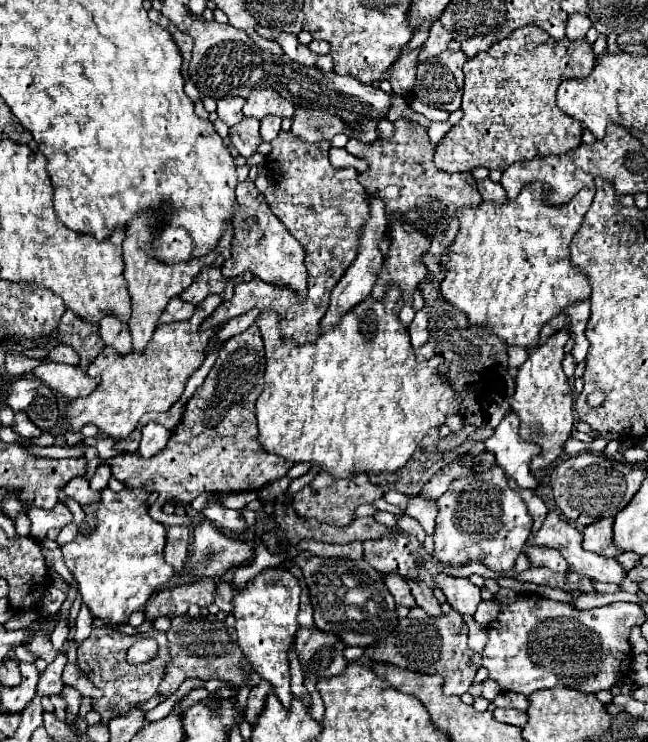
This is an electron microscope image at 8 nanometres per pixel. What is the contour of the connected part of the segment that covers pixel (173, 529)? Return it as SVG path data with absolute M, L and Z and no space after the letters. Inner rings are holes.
M170 526L164 558L176 572L180 572L184 566L184 560L188 556L188 546L190 546L190 530L186 526Z

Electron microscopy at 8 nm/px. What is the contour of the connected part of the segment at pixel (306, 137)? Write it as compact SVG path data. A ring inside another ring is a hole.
M298 106L294 110L294 122L292 132L304 140L304 142L322 142L332 140L336 134L352 134L352 128L348 128L340 118L330 118L330 114L322 114L322 110L306 110Z

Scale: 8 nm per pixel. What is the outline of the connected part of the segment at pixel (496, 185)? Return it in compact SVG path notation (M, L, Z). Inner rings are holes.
M490 178L478 180L478 190L482 194L482 200L496 200L496 202L506 202L506 192L500 182L492 182Z

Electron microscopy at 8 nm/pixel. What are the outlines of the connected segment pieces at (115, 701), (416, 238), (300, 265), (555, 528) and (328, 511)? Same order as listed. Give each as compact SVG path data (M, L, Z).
M98 618L92 624L90 638L78 646L78 668L88 676L88 680L96 688L100 688L104 692L104 696L100 700L94 700L94 710L102 716L104 724L108 724L118 712L130 712L130 708L134 708L138 702L144 702L144 700L156 696L156 692L158 692L158 686L164 676L164 668L170 662L166 634L148 630L142 636L154 638L158 642L158 654L152 660L138 664L138 666L132 666L126 660L126 652L132 646L132 642L136 642L136 636L126 636L120 630L106 630L106 626L102 626L102 622L98 622Z
M390 222L390 248L388 248L388 256L382 262L378 278L374 282L372 296L374 298L382 298L390 284L400 286L402 298L404 298L404 308L400 310L400 322L404 326L408 326L412 322L412 318L414 318L412 292L416 290L418 282L428 276L428 270L426 270L426 266L422 262L422 258L428 252L428 248L430 248L430 238L426 238L426 234L422 234L420 230L414 230L414 226L406 226L406 222Z
M244 180L236 186L236 202L238 202L240 214L244 216L244 222L248 224L248 230L236 230L236 236L232 242L232 256L222 264L222 274L228 278L234 278L234 276L242 276L248 270L264 282L270 282L276 286L290 286L304 300L308 274L304 266L302 244L286 230L286 226L278 220L278 216L274 216L274 212L266 206L264 194L258 192L252 180Z
M548 512L546 514L546 520L544 520L542 528L536 532L536 536L530 538L530 546L542 546L542 548L556 548L556 550L560 550L560 554L564 556L564 560L570 566L570 572L578 572L578 574L588 576L592 580L620 584L626 578L626 572L616 562L616 558L606 558L606 556L600 556L600 554L594 554L594 552L586 552L582 548L582 532L576 526L572 526L570 522L566 522L564 518L560 518L556 512Z
M318 472L312 482L308 482L292 500L294 510L300 518L316 518L334 526L348 526L354 520L354 510L360 504L372 504L384 496L382 486L376 486L368 480L366 474L356 474L354 478L330 478L330 474Z

